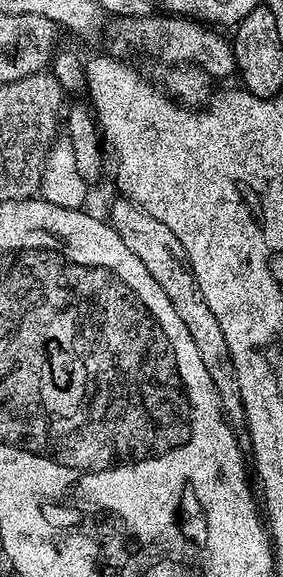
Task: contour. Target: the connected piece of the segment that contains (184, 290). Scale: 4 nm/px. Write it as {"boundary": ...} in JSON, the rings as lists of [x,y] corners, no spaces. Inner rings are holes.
{"boundary":[[[118,197],[118,200],[113,203],[108,221],[112,229],[118,231],[122,243],[146,265],[146,269],[153,276],[154,281],[169,296],[171,306],[181,316],[182,323],[186,324],[186,329],[190,332],[190,337],[198,349],[198,355],[201,356],[202,363],[205,364],[206,371],[210,374],[210,379],[218,389],[225,417],[234,425],[243,424],[244,404],[241,401],[240,392],[236,389],[233,361],[229,357],[225,336],[222,335],[218,319],[214,318],[214,313],[210,311],[210,307],[206,306],[206,301],[202,299],[201,293],[198,291],[197,281],[194,279],[185,249],[182,247],[182,243],[178,242],[177,235],[166,226],[166,223],[162,223],[160,219],[142,211],[125,197]]]}

